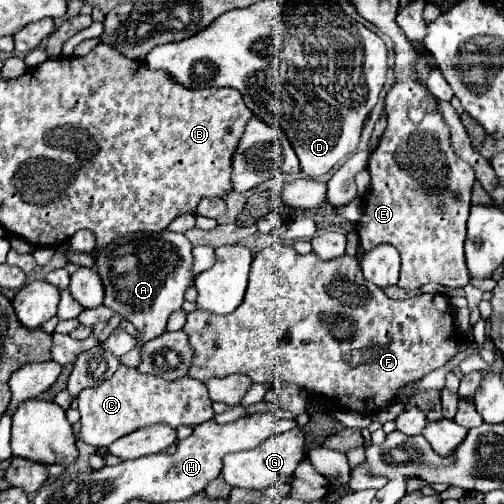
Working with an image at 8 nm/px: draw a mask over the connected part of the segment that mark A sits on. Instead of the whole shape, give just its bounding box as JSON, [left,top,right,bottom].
[93,232,193,368]

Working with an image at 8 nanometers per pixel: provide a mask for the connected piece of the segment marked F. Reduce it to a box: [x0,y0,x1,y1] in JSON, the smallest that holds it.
[183,242,459,416]

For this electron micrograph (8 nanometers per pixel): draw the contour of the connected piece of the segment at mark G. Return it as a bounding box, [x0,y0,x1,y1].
[221,428,305,490]

